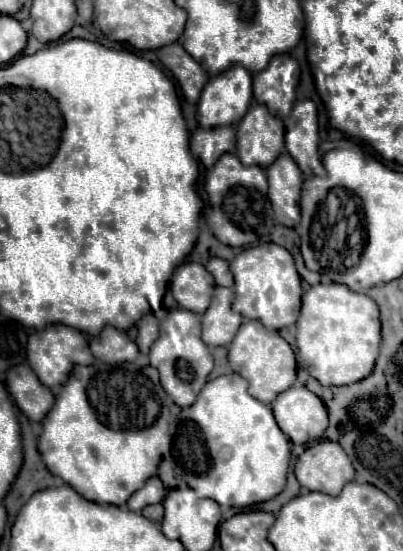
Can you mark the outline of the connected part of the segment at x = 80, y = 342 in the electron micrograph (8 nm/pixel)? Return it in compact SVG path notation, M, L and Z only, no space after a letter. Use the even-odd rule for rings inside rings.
M60 323L48 325L46 329L32 333L28 337L26 357L28 357L28 365L32 367L32 371L38 375L38 379L46 387L58 387L58 385L66 383L74 365L90 365L94 361L90 349L88 349L86 335L82 335L78 329L72 329L72 327L60 325Z

